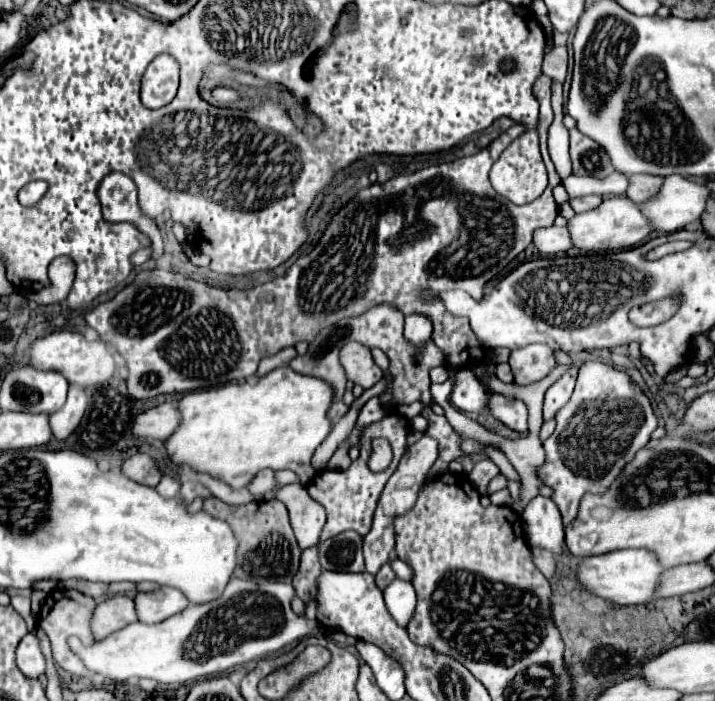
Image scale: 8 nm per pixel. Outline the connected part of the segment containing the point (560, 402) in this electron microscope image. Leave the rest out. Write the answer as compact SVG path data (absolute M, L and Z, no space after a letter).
M571 374L561 376L547 392L545 392L545 404L543 404L543 420L555 418L555 414L569 402L575 388L575 378Z

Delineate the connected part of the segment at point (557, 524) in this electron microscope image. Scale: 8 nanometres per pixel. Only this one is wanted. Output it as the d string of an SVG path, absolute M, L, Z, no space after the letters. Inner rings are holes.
M535 496L523 510L521 518L529 546L545 548L555 556L565 552L565 528L551 498Z

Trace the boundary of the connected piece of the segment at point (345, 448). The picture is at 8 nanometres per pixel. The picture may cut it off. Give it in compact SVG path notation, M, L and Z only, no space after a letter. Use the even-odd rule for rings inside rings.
M345 440L343 444L339 444L337 452L335 452L335 454L333 454L333 458L329 460L327 470L347 470L347 468L351 466L351 460L349 460L347 452L349 452L349 442Z

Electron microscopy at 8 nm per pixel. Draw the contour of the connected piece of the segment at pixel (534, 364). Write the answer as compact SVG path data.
M529 344L511 352L509 366L515 378L513 382L517 386L527 386L543 380L557 366L557 360L553 356L553 348L545 344Z

